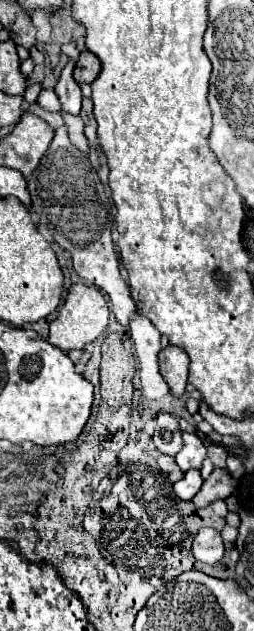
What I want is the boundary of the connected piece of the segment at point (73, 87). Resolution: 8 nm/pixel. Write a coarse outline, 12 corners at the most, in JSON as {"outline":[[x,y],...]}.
{"outline":[[68,61],[56,85],[62,111],[78,115],[82,93]]}

